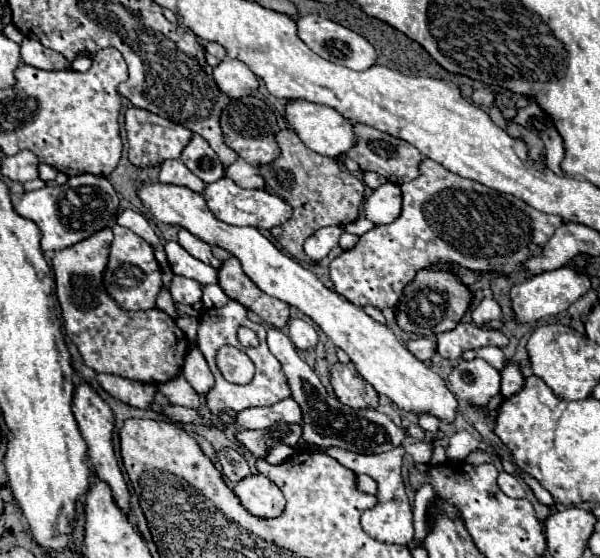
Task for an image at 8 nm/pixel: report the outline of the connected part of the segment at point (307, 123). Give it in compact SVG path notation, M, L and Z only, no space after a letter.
M290 100L288 106L286 106L286 120L290 122L290 126L296 130L300 140L310 150L314 150L322 156L328 156L328 158L344 156L346 150L350 150L356 142L352 122L346 120L344 116L340 116L334 108L328 108L328 106L312 104L312 102L306 102L306 100Z

